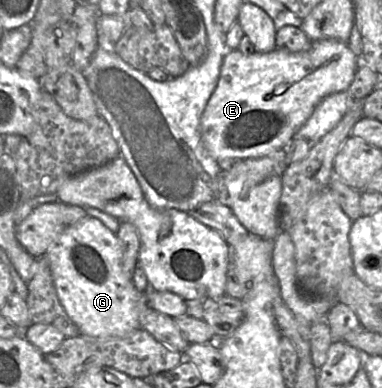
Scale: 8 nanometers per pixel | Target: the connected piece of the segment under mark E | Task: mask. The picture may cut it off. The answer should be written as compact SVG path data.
M334 39L312 41L310 49L301 52L290 52L287 50L276 48L269 53L255 52L251 55L244 55L239 50L229 51L223 59L218 83L212 95L210 96L205 110L201 116L200 132L202 143L205 149L207 150L209 155L220 164L221 169L222 167L230 166L232 163L238 160L247 158L259 158L267 156L277 150L284 149L291 142L294 134L309 119L314 109L323 98L333 93L347 91L351 82L354 79L355 73L358 68L359 59L351 51L348 44Z

